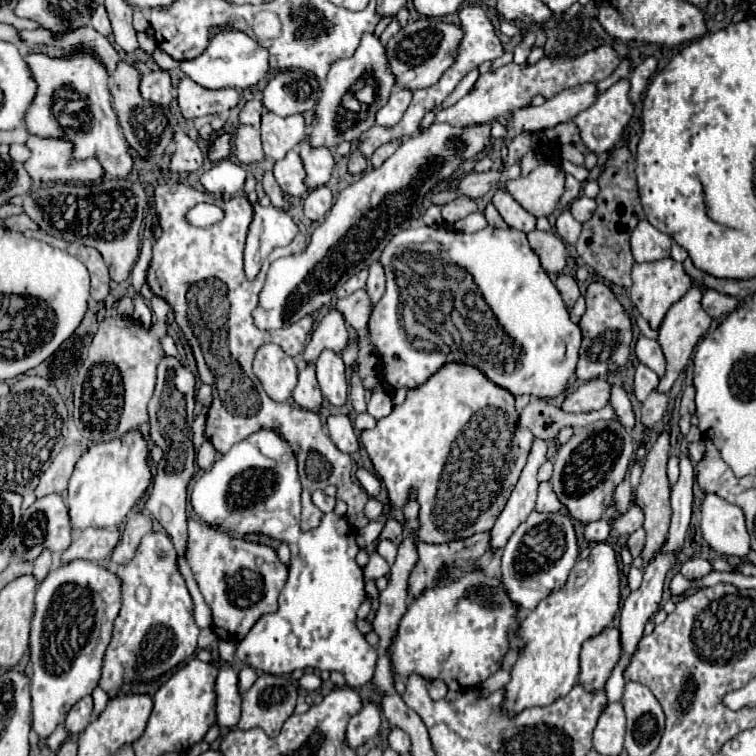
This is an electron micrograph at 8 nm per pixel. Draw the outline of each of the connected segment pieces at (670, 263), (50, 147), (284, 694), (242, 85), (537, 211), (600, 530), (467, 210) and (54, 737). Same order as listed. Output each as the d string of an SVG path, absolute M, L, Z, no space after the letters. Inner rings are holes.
M665 258L659 262L649 264L635 264L633 266L633 286L629 290L629 298L637 306L639 314L649 322L653 330L659 330L667 310L691 288L691 278L685 274L683 264L675 262L673 258Z
M29 136L27 148L31 156L25 162L25 170L33 182L95 182L104 175L95 158L71 162L71 144L65 140Z
M261 674L257 682L243 694L241 730L263 728L269 736L277 736L283 722L293 714L297 688L289 676Z
M225 30L211 38L209 48L201 56L197 56L193 60L183 60L179 68L203 88L247 90L247 88L253 88L257 82L261 82L267 76L269 52L259 42L249 38L247 34L237 32L237 30Z
M539 164L529 176L507 180L503 188L535 218L549 216L563 194L565 172L553 164Z
M609 506L609 508L607 508L607 512L605 512L605 516L603 516L601 520L591 522L591 524L585 528L585 532L583 532L583 536L585 536L587 544L607 542L607 540L609 540L609 520L611 520L611 518L615 518L615 516L617 516L617 514L615 514L615 508L613 508L613 506Z
M457 198L443 206L443 218L447 224L455 224L457 220L461 220L473 212L477 212L477 204L471 198Z
M63 724L59 725L56 727L55 732L49 736L49 738L45 738L43 742L45 742L45 746L49 746L49 750L51 752L57 752L59 750L59 746L65 742L65 738L67 738L67 732L65 730L61 729L66 729Z

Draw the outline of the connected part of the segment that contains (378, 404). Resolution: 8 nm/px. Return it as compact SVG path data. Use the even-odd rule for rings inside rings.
M375 390L367 402L367 412L377 420L387 416L391 412L391 408L393 408L393 402L391 402L389 394L385 394L381 390Z

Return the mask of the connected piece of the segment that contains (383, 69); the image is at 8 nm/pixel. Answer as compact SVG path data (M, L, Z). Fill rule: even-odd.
M363 34L361 44L359 44L359 48L355 50L355 54L351 58L341 58L339 62L331 64L331 70L329 70L325 82L323 82L323 88L321 88L321 100L319 100L317 108L315 108L315 116L313 116L313 124L311 124L311 134L309 134L309 144L311 146L327 146L329 150L333 150L337 144L341 144L345 140L347 142L357 140L365 130L369 130L375 124L375 114L387 102L393 84L395 84L395 78L387 70L385 46L381 44L381 40L375 34ZM365 74L371 74L373 80L377 82L375 102L369 104L365 114L355 114L355 112L349 112L349 110L343 108L343 96Z

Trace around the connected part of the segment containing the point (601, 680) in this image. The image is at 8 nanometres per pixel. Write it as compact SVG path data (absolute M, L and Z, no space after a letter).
M607 628L599 636L587 640L581 650L579 684L589 692L603 690L619 656L621 656L621 646L619 646L617 628Z

